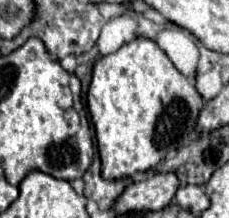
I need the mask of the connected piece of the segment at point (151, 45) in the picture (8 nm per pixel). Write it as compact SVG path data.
M135 38L123 44L117 52L101 56L93 66L93 78L87 92L87 108L95 126L97 148L101 156L101 176L117 180L155 168L171 150L187 144L197 128L197 116L203 108L203 98L195 88L195 76L183 76L167 54L149 38Z

